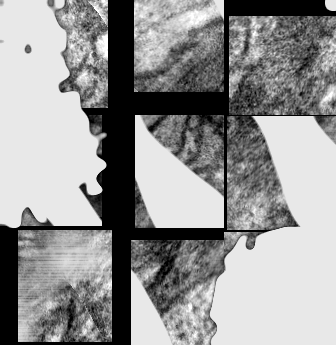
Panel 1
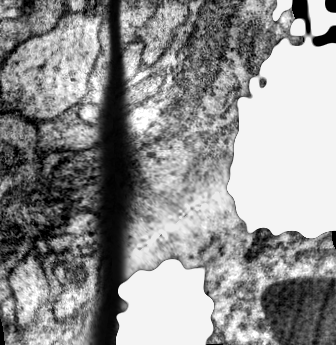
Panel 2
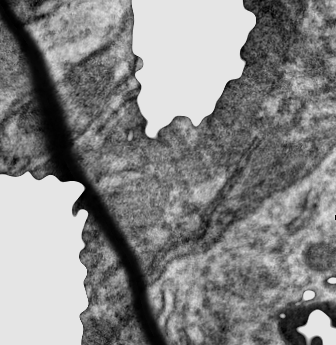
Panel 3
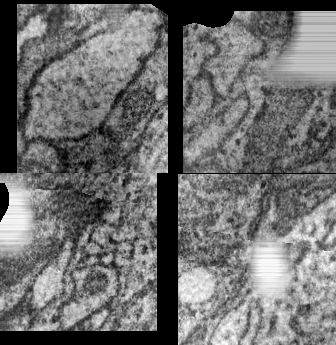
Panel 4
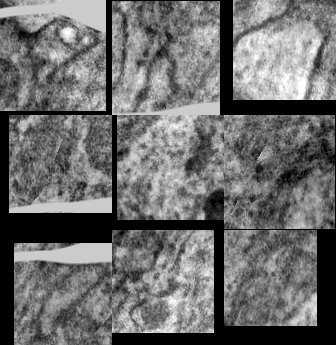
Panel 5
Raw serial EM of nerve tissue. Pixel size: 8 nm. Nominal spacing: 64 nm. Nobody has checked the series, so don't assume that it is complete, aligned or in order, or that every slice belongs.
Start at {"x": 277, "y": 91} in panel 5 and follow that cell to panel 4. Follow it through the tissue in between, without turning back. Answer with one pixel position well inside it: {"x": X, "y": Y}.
{"x": 72, "y": 97}

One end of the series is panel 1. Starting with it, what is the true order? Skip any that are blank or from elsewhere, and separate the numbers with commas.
1, 3, 4, 2, 5

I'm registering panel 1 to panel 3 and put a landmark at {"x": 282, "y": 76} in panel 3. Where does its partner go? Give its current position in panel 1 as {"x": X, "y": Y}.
{"x": 316, "y": 51}

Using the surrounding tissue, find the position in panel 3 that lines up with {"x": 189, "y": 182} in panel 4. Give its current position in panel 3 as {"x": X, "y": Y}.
{"x": 151, "y": 162}

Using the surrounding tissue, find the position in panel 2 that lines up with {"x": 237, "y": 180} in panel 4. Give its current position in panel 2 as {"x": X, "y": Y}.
{"x": 145, "y": 152}

